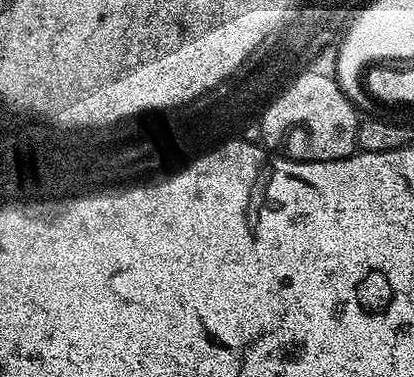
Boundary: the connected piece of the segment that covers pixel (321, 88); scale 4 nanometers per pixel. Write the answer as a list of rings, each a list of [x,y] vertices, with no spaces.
[[[318,73],[314,76],[303,76],[302,80],[292,80],[289,84],[290,92],[286,89],[281,95],[281,100],[274,104],[274,107],[266,115],[265,132],[266,138],[270,141],[270,144],[274,145],[275,148],[282,148],[287,154],[289,160],[343,160],[348,155],[351,155],[355,151],[358,142],[358,125],[360,123],[360,115],[356,109],[355,101],[351,100],[345,92],[342,91],[342,87],[338,85],[337,80],[333,83],[330,80],[322,79]]]

